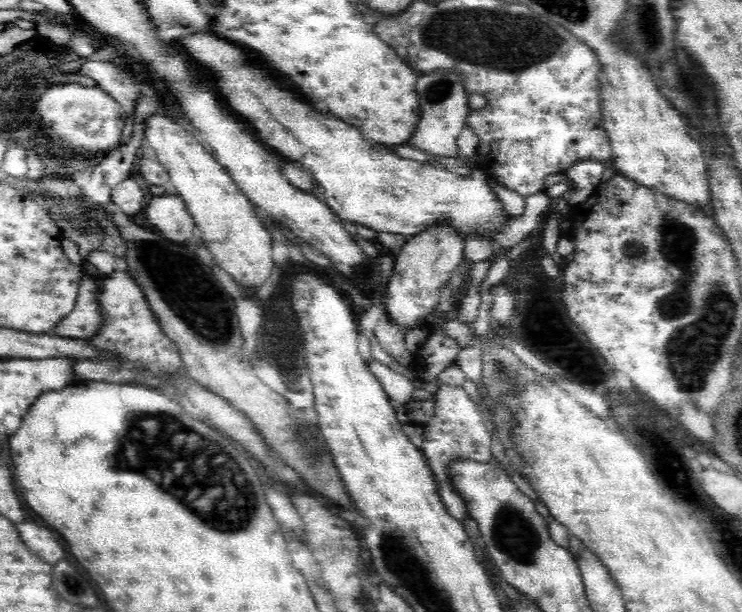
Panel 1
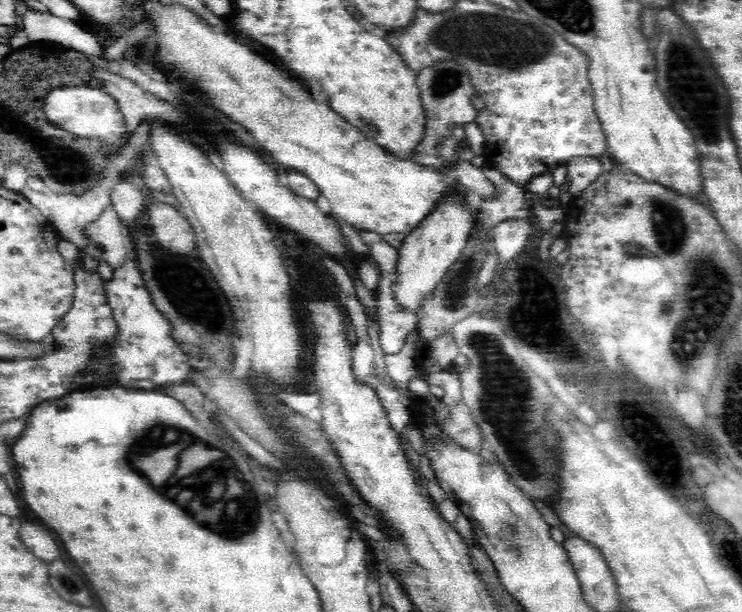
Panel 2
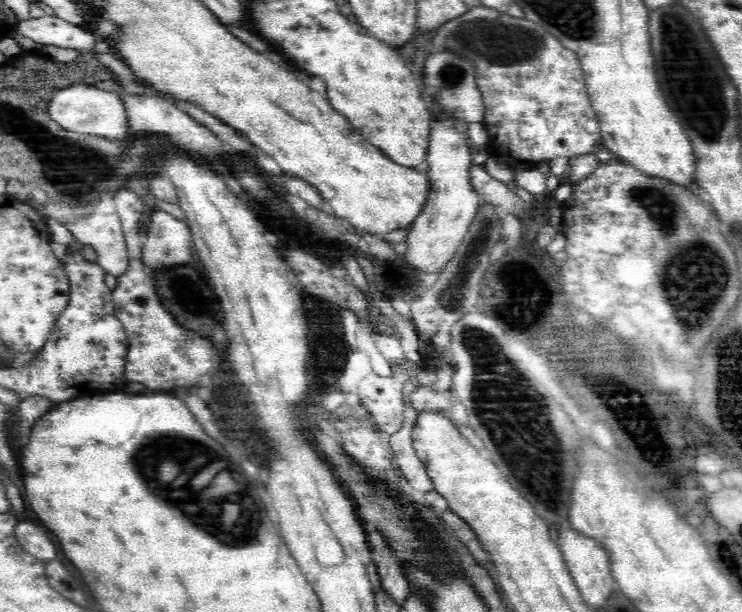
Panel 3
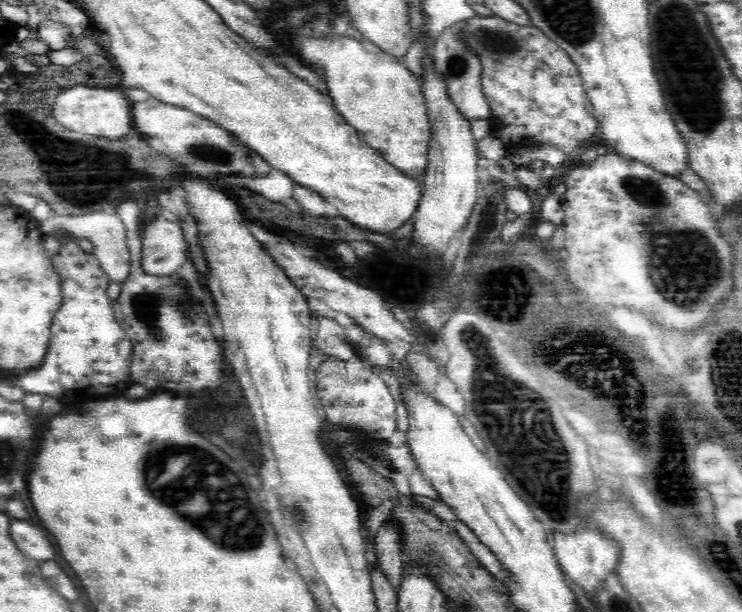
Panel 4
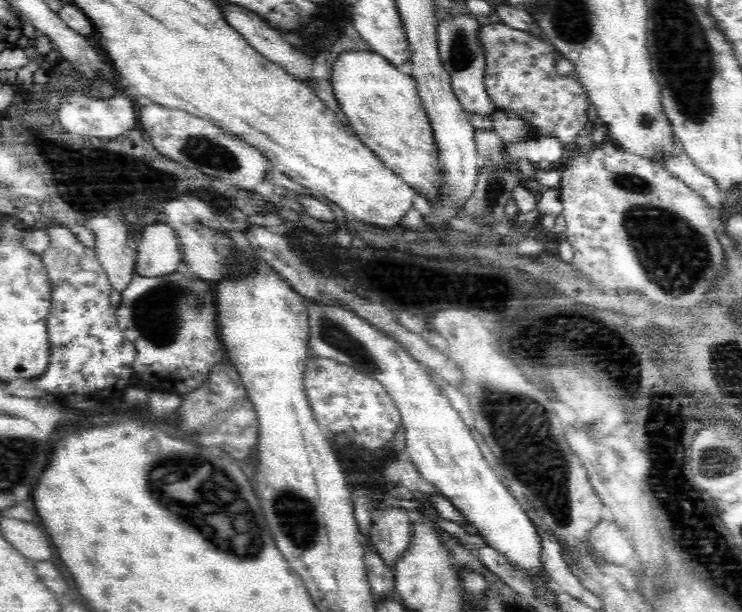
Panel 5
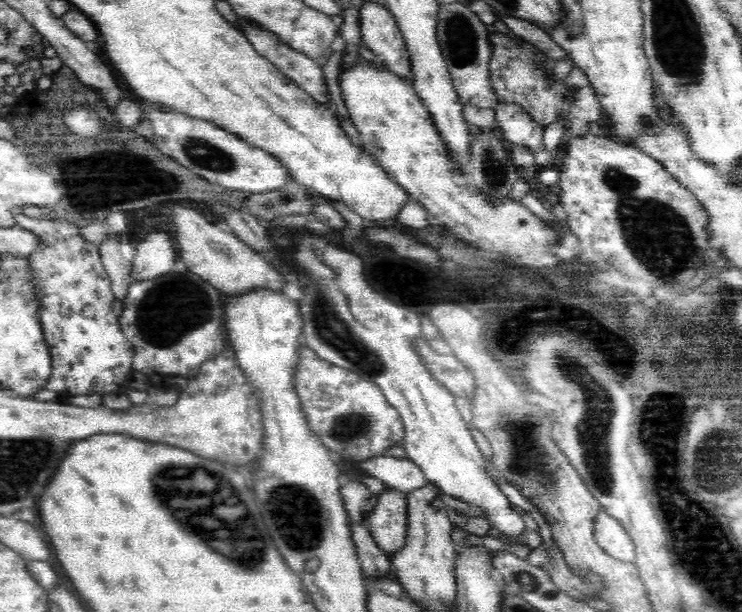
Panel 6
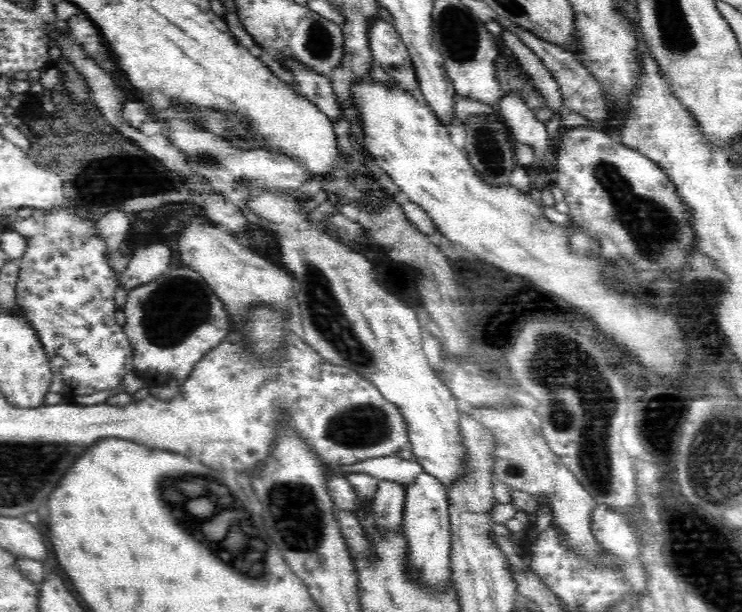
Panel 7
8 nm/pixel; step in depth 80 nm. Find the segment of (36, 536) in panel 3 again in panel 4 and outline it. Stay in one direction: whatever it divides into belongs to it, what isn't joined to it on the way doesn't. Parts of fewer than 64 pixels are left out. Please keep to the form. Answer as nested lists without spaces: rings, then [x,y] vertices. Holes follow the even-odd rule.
[[[12,518],[9,523],[9,534],[16,547],[35,562],[52,560],[56,556],[56,550],[50,544],[44,528]]]

